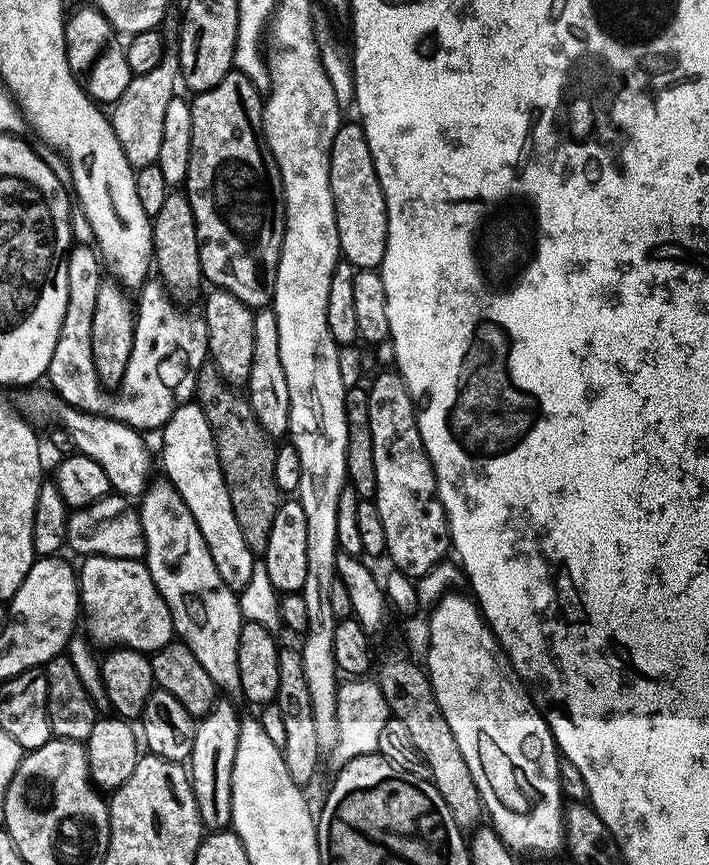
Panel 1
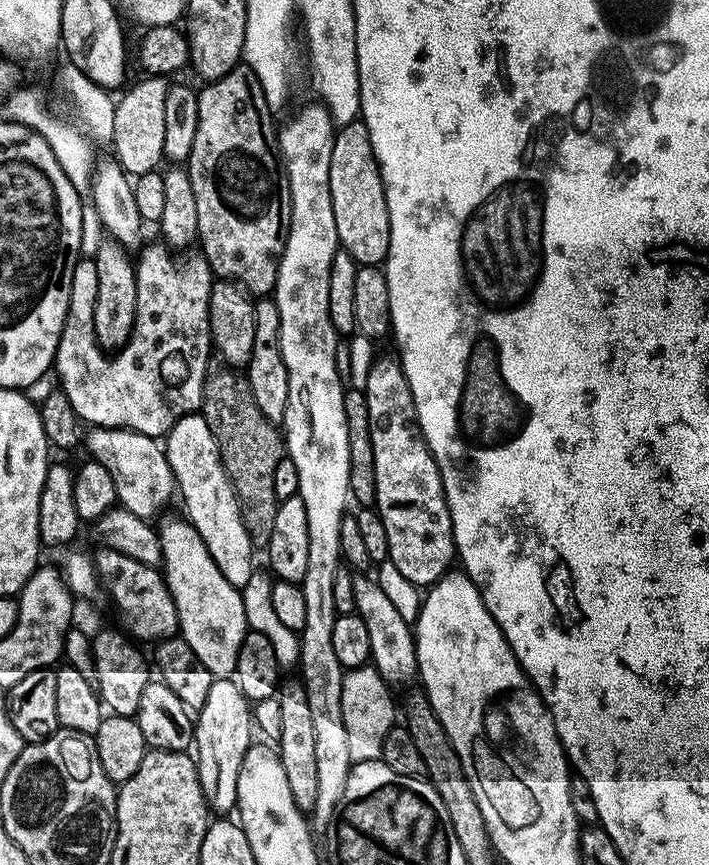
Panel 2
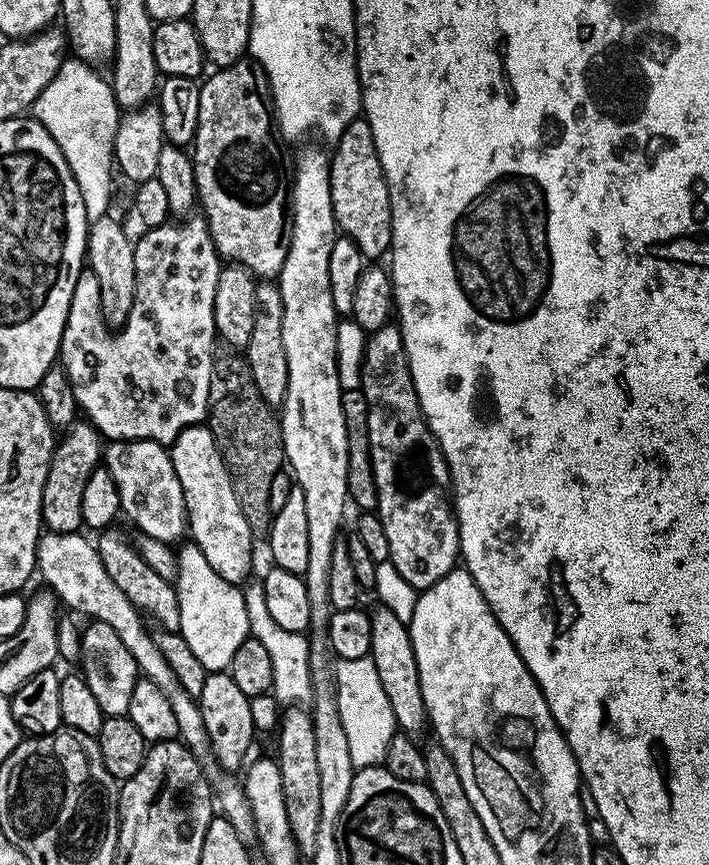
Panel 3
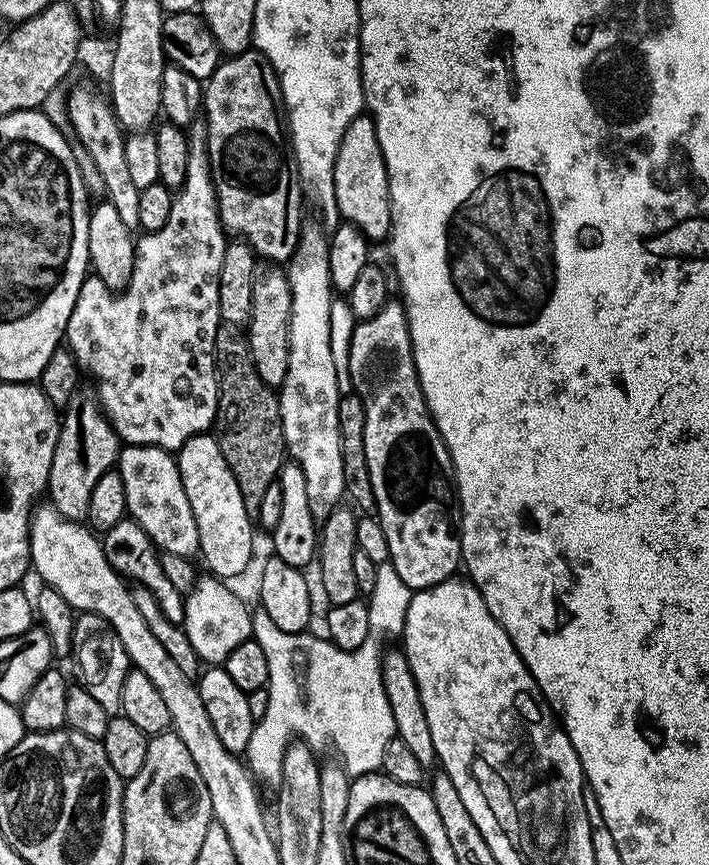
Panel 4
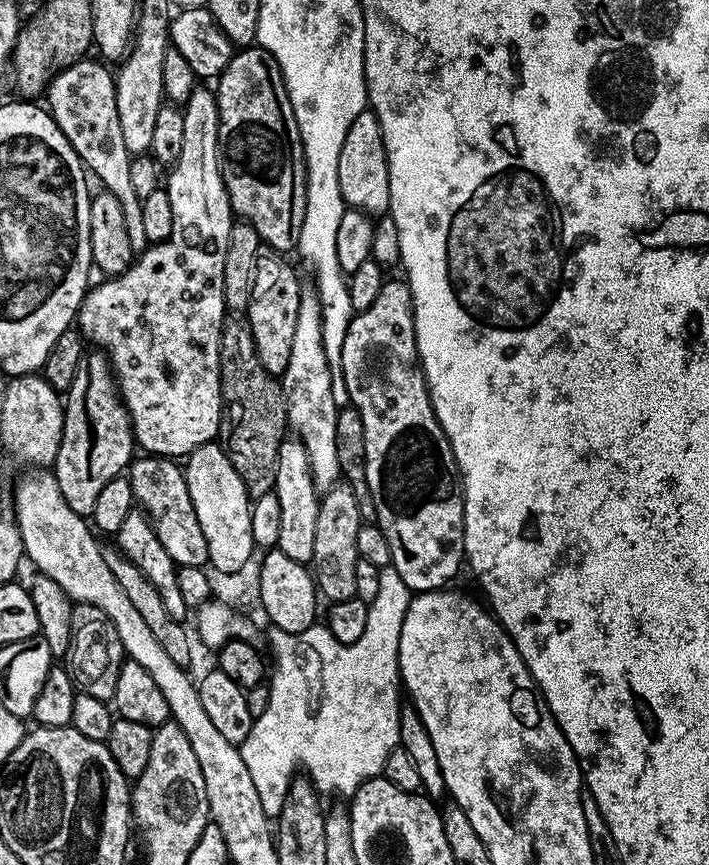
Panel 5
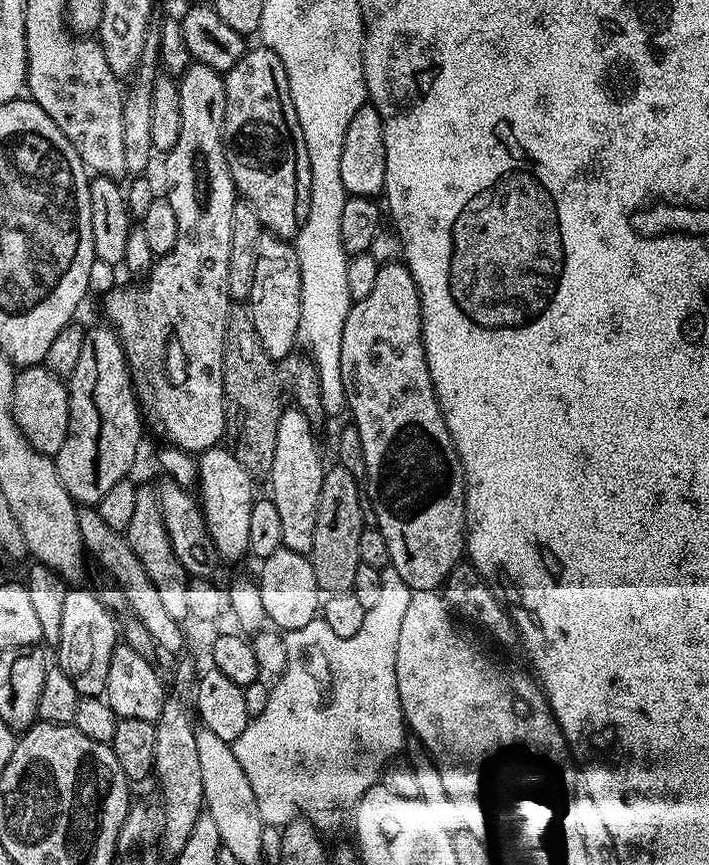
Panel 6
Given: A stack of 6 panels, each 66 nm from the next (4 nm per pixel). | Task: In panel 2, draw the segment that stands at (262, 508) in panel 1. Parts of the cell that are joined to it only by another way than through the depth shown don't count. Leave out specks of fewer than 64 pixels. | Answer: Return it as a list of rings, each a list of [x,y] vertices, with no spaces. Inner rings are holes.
[[[220,366],[217,372],[216,369],[209,371],[204,382],[202,415],[206,418],[206,426],[210,426],[210,434],[214,434],[214,442],[218,442],[220,461],[236,491],[242,526],[246,526],[246,534],[250,534],[252,547],[267,549],[280,505],[274,494],[274,470],[278,470],[278,462],[286,456],[281,429],[258,410],[247,375],[231,366]]]

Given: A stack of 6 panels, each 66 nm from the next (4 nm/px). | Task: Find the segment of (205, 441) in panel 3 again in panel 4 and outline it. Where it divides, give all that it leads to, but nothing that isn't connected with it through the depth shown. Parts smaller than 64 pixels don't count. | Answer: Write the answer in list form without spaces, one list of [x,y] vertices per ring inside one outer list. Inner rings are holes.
[[[201,434],[198,436],[192,436],[185,444],[178,449],[178,455],[176,456],[176,465],[180,471],[180,477],[182,478],[182,486],[186,490],[186,498],[190,498],[190,510],[194,510],[194,522],[198,522],[198,538],[200,539],[200,551],[198,553],[199,559],[204,559],[204,564],[211,575],[225,581],[232,582],[235,576],[240,576],[248,568],[248,563],[252,560],[252,524],[254,528],[253,517],[249,516],[246,506],[242,502],[242,490],[238,490],[238,482],[234,478],[234,474],[230,470],[230,466],[226,466],[226,458],[222,458],[222,450],[220,449],[220,441],[215,435]]]

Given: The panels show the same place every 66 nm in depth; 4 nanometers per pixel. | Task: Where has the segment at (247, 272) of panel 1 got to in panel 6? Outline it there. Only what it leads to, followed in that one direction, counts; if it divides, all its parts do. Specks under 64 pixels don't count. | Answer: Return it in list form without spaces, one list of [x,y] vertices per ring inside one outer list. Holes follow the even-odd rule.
[[[257,46],[249,47],[237,64],[223,73],[226,90],[224,107],[224,157],[228,163],[228,175],[237,193],[247,200],[264,223],[269,233],[282,240],[295,241],[300,227],[310,210],[310,154],[306,154],[306,138],[290,98],[290,82],[286,78],[286,66],[274,50]]]

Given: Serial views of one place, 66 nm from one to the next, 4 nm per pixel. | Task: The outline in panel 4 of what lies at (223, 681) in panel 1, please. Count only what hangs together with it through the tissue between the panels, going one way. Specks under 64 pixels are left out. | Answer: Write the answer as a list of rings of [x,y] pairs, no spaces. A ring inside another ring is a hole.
[[[204,574],[196,581],[191,592],[184,596],[184,632],[190,638],[190,646],[200,655],[201,661],[208,666],[223,665],[224,660],[252,634],[252,612],[247,608],[225,581]]]

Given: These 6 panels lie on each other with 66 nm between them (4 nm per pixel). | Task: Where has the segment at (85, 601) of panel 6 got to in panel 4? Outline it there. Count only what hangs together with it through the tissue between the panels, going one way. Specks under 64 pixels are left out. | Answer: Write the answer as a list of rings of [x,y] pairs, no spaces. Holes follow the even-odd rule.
[[[82,612],[76,616],[76,625],[72,635],[72,656],[76,660],[79,685],[89,691],[110,716],[120,712],[122,685],[130,670],[130,661],[126,654],[126,646],[122,646],[122,638],[102,618],[93,612]]]

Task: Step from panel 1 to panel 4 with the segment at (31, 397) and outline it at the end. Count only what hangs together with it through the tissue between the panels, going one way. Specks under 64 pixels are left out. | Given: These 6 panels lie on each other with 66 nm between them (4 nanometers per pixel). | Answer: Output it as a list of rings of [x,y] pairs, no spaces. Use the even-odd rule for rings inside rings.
[[[129,444],[121,447],[118,471],[122,486],[126,486],[127,515],[136,521],[160,552],[169,552],[189,558],[200,551],[198,522],[194,522],[194,510],[190,510],[190,498],[182,486],[176,456],[165,448],[145,444]]]

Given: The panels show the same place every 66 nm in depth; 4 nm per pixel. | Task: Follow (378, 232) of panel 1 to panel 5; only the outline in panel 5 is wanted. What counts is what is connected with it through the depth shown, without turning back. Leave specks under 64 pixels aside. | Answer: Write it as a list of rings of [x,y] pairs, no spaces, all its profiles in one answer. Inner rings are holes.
[[[365,110],[350,122],[346,138],[342,142],[342,154],[338,157],[338,187],[342,190],[345,205],[367,212],[373,218],[379,218],[388,212],[390,202],[390,170],[388,155],[382,138],[382,126],[375,112]]]

